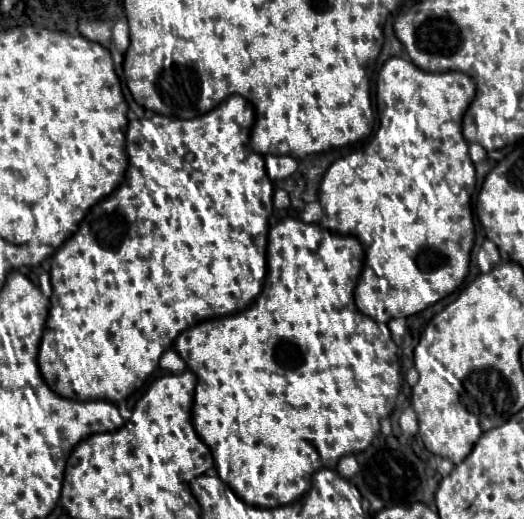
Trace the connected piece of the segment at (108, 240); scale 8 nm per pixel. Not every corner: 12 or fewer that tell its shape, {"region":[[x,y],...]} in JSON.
{"region":[[254,111],[126,129],[38,365],[118,403],[266,277]]}

